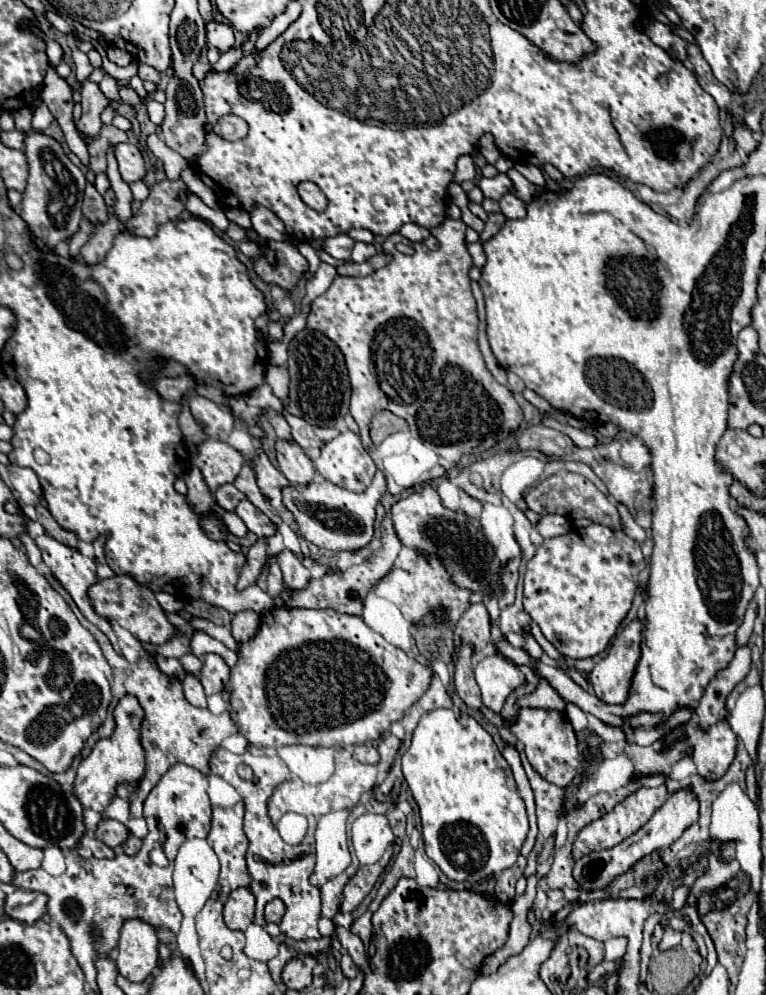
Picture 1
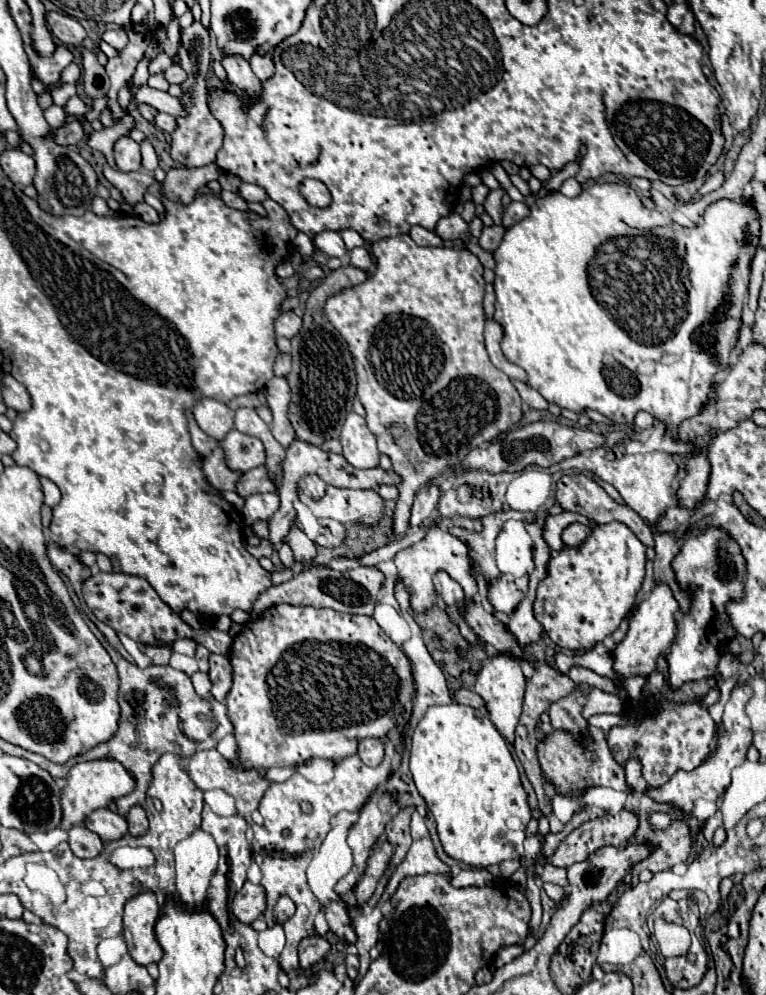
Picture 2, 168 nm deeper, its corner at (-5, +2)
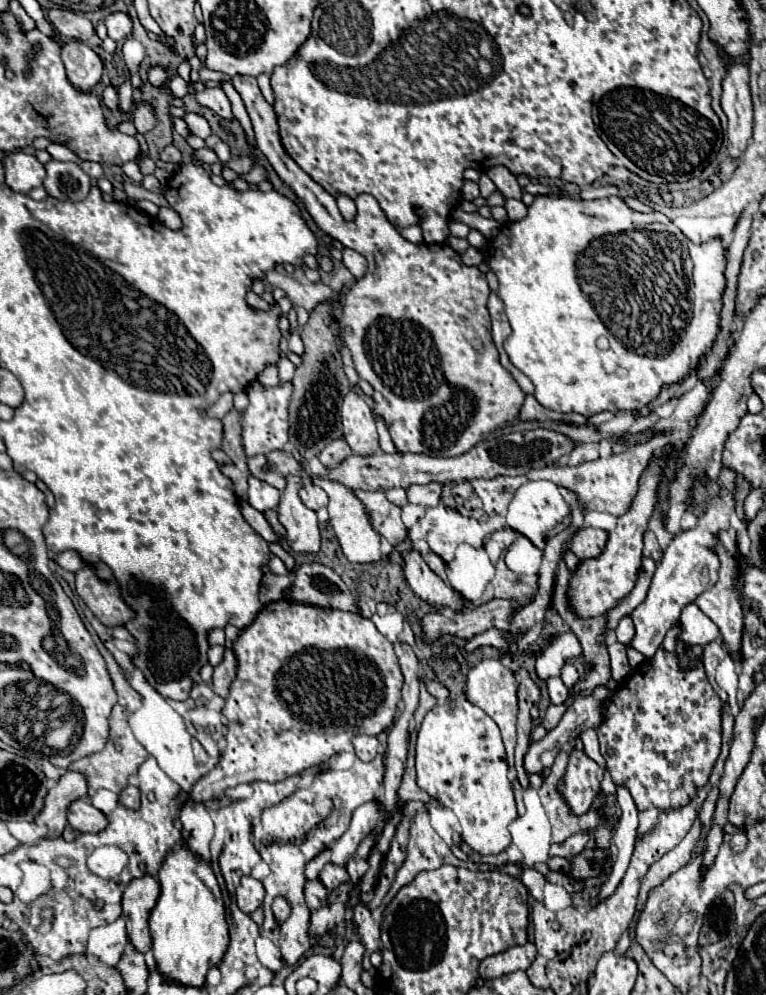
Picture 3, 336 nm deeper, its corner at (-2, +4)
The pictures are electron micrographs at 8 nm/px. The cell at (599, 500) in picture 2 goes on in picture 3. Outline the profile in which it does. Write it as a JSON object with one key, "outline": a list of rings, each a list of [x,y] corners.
{"outline":[[[651,529],[645,531],[645,551],[643,551],[643,555],[655,559],[655,563],[659,563],[661,557],[663,557],[663,551],[661,551],[661,547],[659,547],[659,543],[655,539],[655,533]]]}

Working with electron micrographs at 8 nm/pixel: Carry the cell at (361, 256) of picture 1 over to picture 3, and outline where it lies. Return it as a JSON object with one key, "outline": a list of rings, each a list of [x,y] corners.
{"outline":[[[343,249],[343,265],[359,279],[365,275],[365,269],[367,269],[367,261],[361,253],[353,251],[353,249]]]}

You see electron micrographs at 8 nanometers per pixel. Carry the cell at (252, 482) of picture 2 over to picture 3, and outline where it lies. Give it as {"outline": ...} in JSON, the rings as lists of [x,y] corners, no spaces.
{"outline":[[[273,451],[267,455],[255,455],[249,459],[249,471],[253,477],[273,485],[275,489],[283,491],[287,485],[287,475],[301,475],[301,469],[295,457],[289,451]]]}

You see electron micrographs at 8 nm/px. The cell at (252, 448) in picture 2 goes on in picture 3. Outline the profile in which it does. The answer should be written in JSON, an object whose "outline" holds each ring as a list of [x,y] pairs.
{"outline":[[[253,381],[253,385],[247,387],[247,395],[249,395],[249,407],[243,413],[243,433],[241,433],[241,443],[243,443],[245,455],[253,457],[259,453],[283,449],[287,445],[287,437],[289,437],[287,405],[289,405],[289,397],[291,397],[291,383],[283,383],[273,389],[263,389],[257,381]]]}

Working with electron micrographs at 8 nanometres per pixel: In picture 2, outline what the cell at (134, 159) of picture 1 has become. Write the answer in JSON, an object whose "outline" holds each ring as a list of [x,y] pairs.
{"outline":[[[120,137],[114,143],[114,157],[120,171],[138,171],[142,167],[140,145],[130,137]]]}

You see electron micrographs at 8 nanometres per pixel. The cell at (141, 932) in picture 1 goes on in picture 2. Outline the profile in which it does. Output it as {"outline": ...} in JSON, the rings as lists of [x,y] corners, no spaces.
{"outline":[[[142,891],[132,897],[124,907],[124,929],[128,953],[140,965],[158,963],[162,957],[162,947],[156,941],[154,925],[160,915],[156,895],[152,891]]]}

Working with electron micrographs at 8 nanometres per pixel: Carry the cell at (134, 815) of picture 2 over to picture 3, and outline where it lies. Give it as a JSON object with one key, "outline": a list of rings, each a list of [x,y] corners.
{"outline":[[[133,785],[125,787],[125,789],[121,791],[121,795],[119,795],[119,801],[121,801],[121,805],[125,805],[127,809],[139,809],[139,807],[141,807],[139,789],[133,787]]]}

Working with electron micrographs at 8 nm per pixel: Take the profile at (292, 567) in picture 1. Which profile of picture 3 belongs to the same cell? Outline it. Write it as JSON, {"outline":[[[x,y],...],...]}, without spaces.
{"outline":[[[297,475],[287,477],[287,487],[281,495],[281,503],[277,507],[279,523],[287,531],[287,543],[295,553],[317,553],[319,551],[319,527],[317,513],[299,497],[301,479]]]}

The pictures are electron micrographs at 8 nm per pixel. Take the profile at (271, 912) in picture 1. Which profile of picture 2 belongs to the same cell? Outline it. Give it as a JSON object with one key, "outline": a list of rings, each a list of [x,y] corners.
{"outline":[[[280,897],[278,899],[278,903],[276,903],[276,907],[274,907],[274,917],[276,917],[276,923],[284,923],[284,921],[288,921],[292,915],[294,915],[294,903],[292,903],[292,899],[290,897]]]}

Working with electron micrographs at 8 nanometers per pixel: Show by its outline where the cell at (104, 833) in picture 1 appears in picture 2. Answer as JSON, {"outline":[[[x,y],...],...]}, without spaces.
{"outline":[[[96,809],[84,819],[84,827],[96,833],[104,843],[116,841],[126,835],[128,823],[118,813],[112,813],[110,809]]]}

